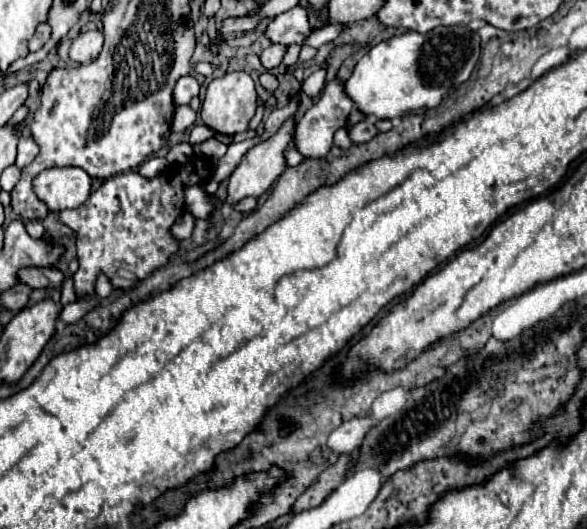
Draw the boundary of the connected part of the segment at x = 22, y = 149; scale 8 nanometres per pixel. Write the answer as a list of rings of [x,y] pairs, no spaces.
[[[22,136],[18,140],[18,154],[16,154],[16,166],[24,168],[38,156],[38,144],[30,136]]]

